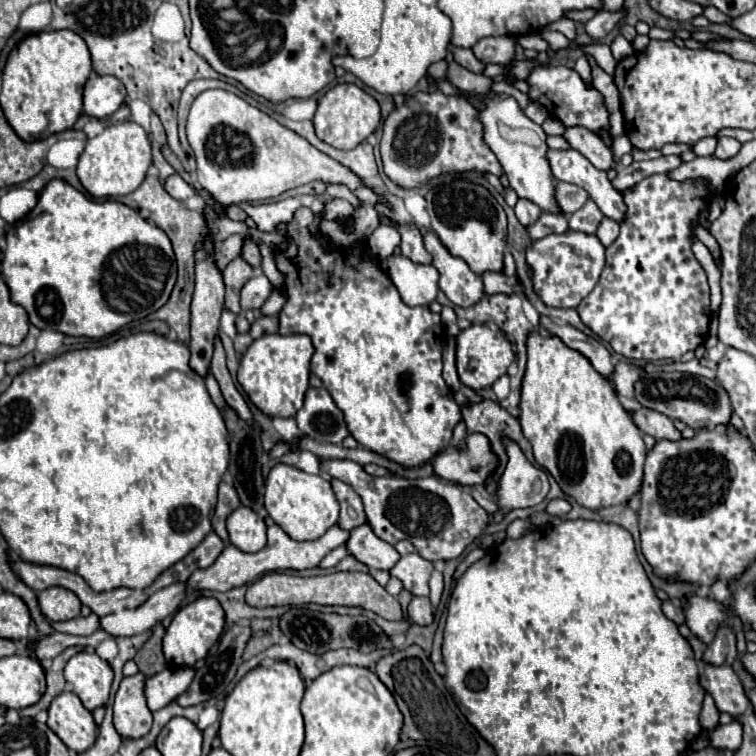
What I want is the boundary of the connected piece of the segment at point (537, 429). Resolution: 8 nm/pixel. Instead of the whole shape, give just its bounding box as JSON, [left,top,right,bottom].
[519,330,647,510]

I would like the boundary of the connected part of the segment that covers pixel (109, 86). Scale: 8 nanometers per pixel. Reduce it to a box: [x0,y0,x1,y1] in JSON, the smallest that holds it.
[83,74,125,118]

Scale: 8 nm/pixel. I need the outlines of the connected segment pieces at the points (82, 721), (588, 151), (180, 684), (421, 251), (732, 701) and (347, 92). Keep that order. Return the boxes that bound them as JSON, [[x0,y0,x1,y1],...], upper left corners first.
[[47,690,97,752],[563,126,615,170],[145,666,195,712],[379,218,431,264],[699,664,749,718],[313,84,381,150]]

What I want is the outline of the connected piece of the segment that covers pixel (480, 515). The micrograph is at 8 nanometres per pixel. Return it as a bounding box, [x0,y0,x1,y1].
[321,460,489,562]

